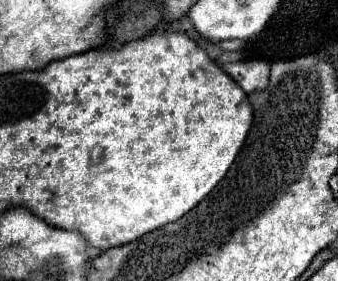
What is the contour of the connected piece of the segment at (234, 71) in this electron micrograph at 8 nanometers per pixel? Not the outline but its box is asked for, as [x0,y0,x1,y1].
[217,61,269,93]

